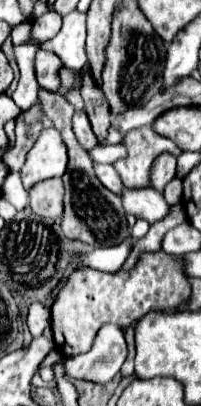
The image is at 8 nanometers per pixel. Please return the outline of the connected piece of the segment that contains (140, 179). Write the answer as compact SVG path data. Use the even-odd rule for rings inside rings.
M150 125L132 129L126 135L126 139L122 139L122 141L126 141L126 145L130 149L130 157L126 157L126 161L118 161L118 165L114 165L114 167L118 169L122 183L128 189L150 187L152 161L160 153L171 152L175 156L181 153L175 143L162 137L160 133L156 133Z

